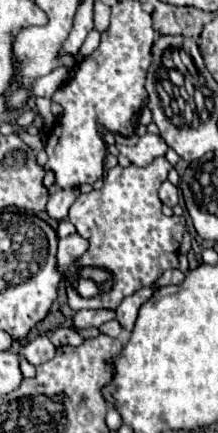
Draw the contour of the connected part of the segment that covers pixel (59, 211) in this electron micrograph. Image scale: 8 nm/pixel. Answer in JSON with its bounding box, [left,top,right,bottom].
[47,187,79,219]

